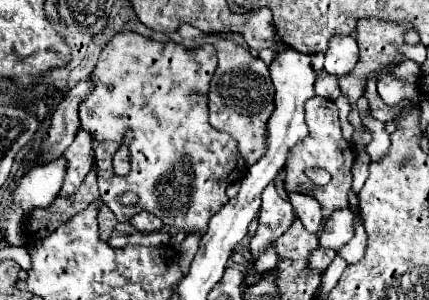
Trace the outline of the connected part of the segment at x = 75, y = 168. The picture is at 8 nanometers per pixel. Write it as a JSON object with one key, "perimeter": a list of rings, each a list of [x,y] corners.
{"perimeter":[[[79,129],[73,143],[67,147],[67,151],[61,155],[67,163],[65,169],[65,181],[63,187],[59,191],[57,197],[71,197],[77,193],[77,189],[81,187],[87,171],[91,169],[93,163],[93,147],[91,147],[91,135],[89,131]]]}

